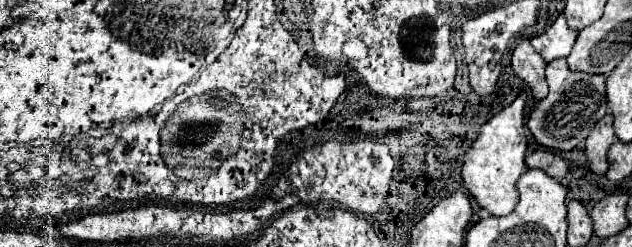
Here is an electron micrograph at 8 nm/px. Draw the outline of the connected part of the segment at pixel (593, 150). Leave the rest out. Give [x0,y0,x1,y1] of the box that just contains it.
[585,114,615,176]

